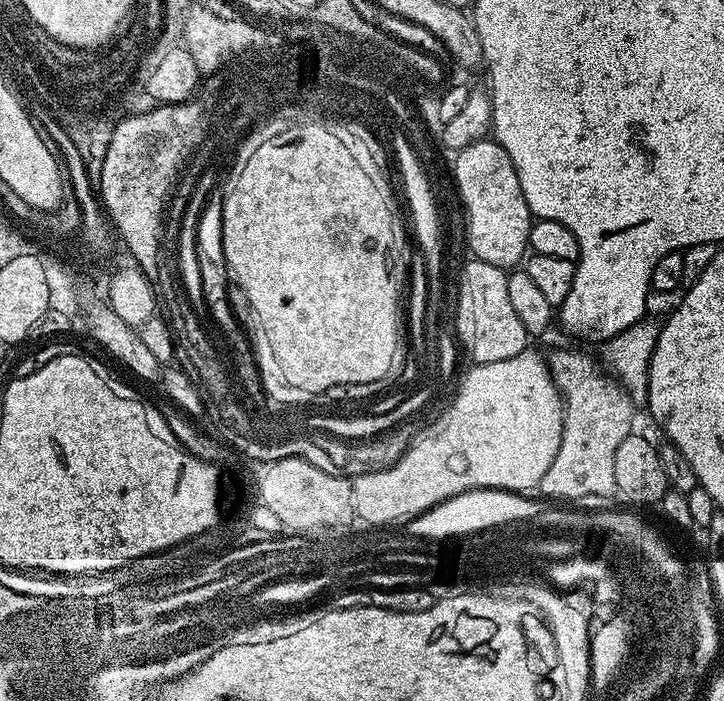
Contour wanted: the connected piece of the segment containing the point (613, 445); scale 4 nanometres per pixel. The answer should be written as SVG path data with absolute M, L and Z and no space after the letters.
M556 348L547 353L546 363L557 390L566 399L558 454L554 454L550 470L546 470L540 479L539 495L549 501L556 500L552 502L574 502L570 500L584 500L587 496L615 497L614 453L633 431L632 397L615 376L601 367L598 360L596 365L594 357L576 348Z

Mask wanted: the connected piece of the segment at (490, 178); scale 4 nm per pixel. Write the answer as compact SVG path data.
M489 138L474 142L463 148L461 152L455 153L454 164L457 174L455 186L466 217L466 244L469 249L472 247L471 255L482 262L490 262L490 266L498 266L505 270L515 269L519 265L516 263L520 259L521 263L529 251L528 235L532 229L534 217L522 194L522 186L518 182L514 162L510 162L510 154L506 154L506 150L502 150L502 146L497 144L495 139Z

